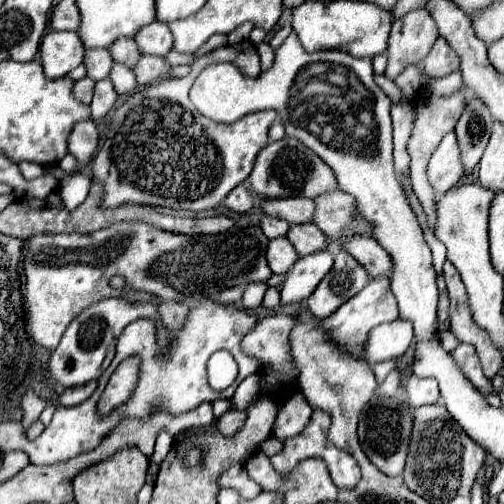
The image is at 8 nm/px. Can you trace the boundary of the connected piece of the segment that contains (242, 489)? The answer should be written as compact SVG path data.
M233 465L229 471L225 471L225 475L219 479L219 485L237 489L245 499L253 499L263 491L259 483L253 483L253 479L247 477L247 471L241 465Z

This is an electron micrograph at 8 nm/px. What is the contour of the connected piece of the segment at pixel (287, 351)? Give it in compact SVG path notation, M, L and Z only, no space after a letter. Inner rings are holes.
M267 315L257 321L257 327L249 331L241 343L243 351L257 359L261 367L269 367L277 373L285 387L299 381L299 367L291 353L289 335L297 325L297 317L291 315Z

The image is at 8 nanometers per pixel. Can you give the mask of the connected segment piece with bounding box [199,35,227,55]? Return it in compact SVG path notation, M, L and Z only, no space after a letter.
M213 35L207 43L203 43L203 45L201 45L199 55L205 55L205 53L209 53L209 51L213 51L213 49L221 47L221 45L225 45L225 43L227 43L227 35Z

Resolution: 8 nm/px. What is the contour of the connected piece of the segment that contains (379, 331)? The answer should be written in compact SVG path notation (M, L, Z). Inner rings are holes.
M397 319L391 323L377 325L367 339L363 349L363 359L369 363L387 361L401 357L413 343L413 325L409 321Z

